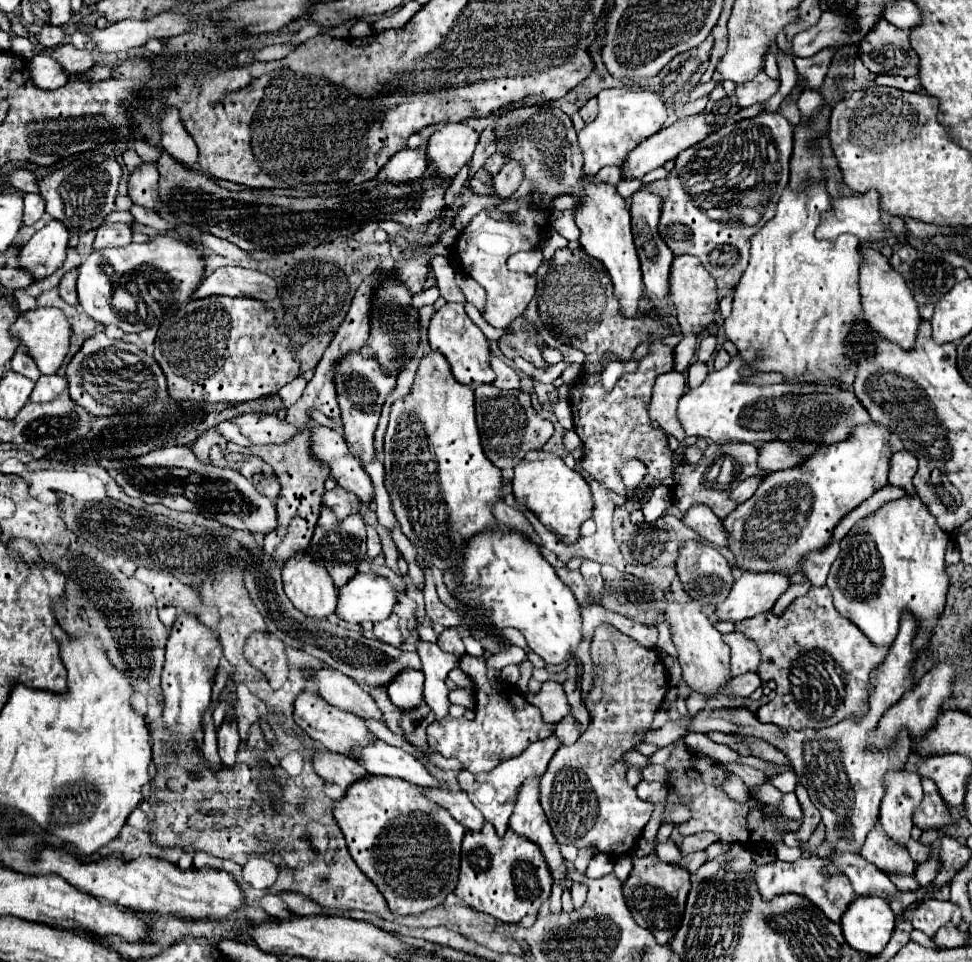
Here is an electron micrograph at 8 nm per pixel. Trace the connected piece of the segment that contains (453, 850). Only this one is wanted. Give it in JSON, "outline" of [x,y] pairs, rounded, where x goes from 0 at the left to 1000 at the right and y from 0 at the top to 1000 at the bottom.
{"outline":[[[381,806],[366,812],[358,820],[356,828],[344,837],[344,849],[356,870],[362,893],[372,903],[372,907],[377,907],[377,912],[391,924],[399,945],[405,951],[426,951],[438,945],[447,945],[457,939],[461,928],[467,926],[471,918],[473,878],[479,862],[467,853],[459,841],[444,837],[444,833],[434,826],[430,816],[405,808]]]}

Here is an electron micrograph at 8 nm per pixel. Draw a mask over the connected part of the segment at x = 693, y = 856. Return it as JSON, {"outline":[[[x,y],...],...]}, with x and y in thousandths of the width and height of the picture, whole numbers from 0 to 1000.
{"outline":[[[718,885],[718,887],[710,887],[710,889],[704,889],[702,893],[700,893],[700,901],[702,903],[708,903],[710,907],[714,907],[722,897],[726,895],[726,887],[724,885]]]}

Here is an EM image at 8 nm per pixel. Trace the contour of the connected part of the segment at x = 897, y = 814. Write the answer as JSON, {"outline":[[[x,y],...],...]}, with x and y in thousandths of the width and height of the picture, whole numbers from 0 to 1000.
{"outline":[[[918,801],[909,808],[912,826],[905,837],[905,858],[912,868],[932,880],[938,864],[938,847],[949,833],[949,816],[944,804]]]}

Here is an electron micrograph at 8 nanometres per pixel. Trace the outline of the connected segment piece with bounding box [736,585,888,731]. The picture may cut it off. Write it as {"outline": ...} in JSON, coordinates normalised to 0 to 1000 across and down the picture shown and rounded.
{"outline":[[[833,610],[833,614],[815,625],[811,633],[805,639],[798,639],[794,635],[782,637],[774,643],[765,643],[757,648],[757,654],[765,658],[770,664],[774,664],[784,681],[784,689],[780,693],[780,702],[784,708],[798,708],[798,722],[794,729],[784,733],[778,741],[778,745],[784,752],[796,752],[807,758],[846,758],[852,754],[860,754],[872,745],[889,745],[893,739],[893,727],[897,720],[895,700],[903,695],[903,691],[909,687],[914,675],[901,673],[889,662],[889,658],[877,650],[872,643],[866,643],[866,639],[854,631],[854,612],[848,610]]]}

